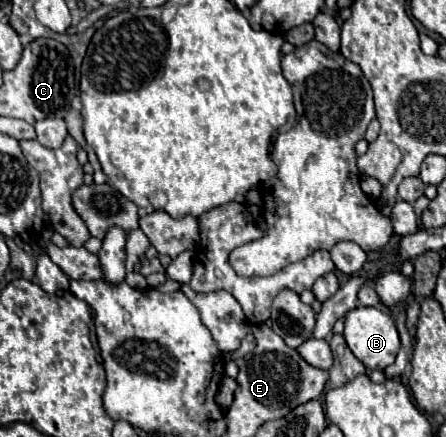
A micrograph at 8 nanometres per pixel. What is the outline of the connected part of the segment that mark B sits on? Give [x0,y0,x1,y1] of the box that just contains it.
[343,307,401,369]

